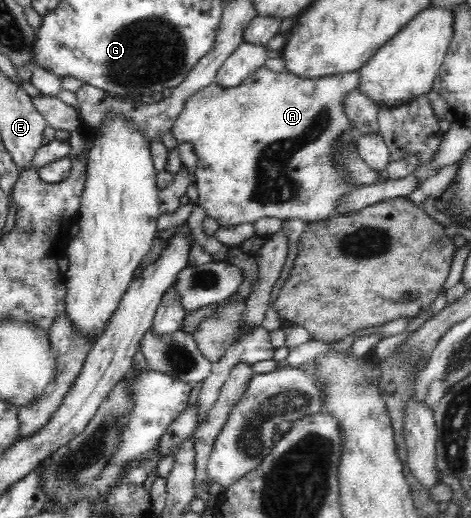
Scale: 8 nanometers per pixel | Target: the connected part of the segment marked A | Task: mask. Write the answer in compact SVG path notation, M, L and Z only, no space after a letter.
M262 66L258 71L252 72L248 79L244 79L241 85L234 88L220 88L215 82L208 87L202 88L201 91L193 93L185 100L184 109L180 112L176 123L171 127L171 133L178 144L191 143L194 146L195 154L198 158L197 168L195 171L194 184L199 191L200 207L206 210L209 217L216 218L222 227L234 227L240 223L251 223L258 221L260 218L276 218L281 220L301 219L306 223L327 220L329 217L337 215L337 205L351 192L360 186L357 181L345 177L343 173L343 157L348 152L353 152L353 141L341 141L341 137L351 128L351 121L344 113L344 98L349 92L357 90L359 83L359 70L353 72L344 72L338 75L321 76L321 77L301 77L287 72L270 71L266 66Z

